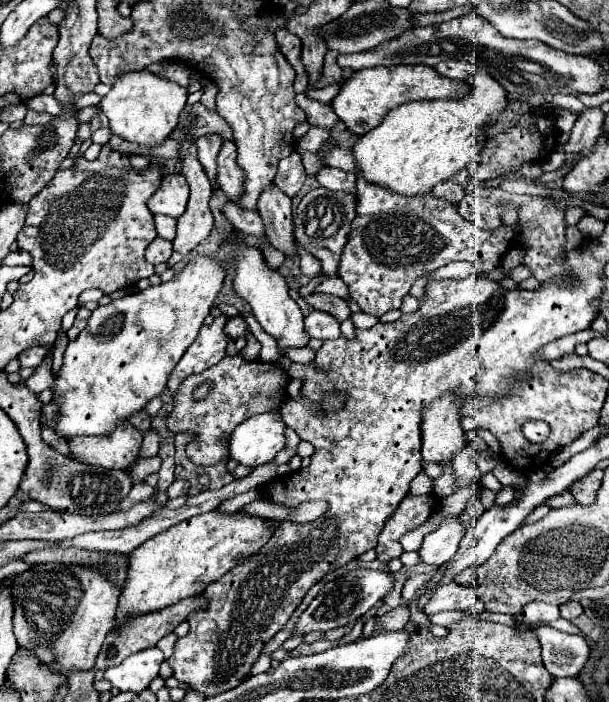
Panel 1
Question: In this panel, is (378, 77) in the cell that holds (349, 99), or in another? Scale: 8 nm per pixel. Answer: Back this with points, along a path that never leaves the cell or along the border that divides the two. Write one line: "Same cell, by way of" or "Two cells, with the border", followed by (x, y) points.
Same cell, by way of (360, 92)

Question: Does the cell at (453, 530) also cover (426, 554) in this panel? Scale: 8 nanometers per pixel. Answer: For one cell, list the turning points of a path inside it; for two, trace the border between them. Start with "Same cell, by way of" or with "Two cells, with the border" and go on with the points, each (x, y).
Same cell, by way of (435, 544)

